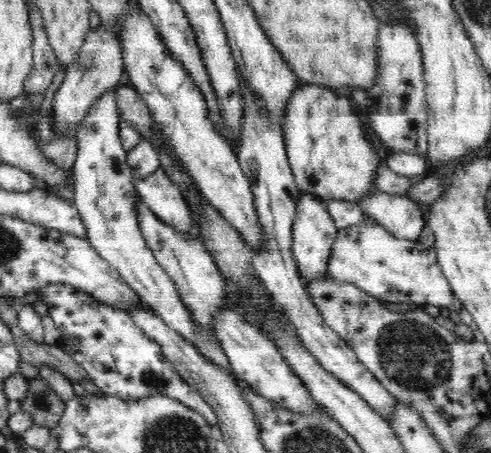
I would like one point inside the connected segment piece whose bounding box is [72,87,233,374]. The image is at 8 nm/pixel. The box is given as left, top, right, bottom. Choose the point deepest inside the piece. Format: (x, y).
(104, 185)

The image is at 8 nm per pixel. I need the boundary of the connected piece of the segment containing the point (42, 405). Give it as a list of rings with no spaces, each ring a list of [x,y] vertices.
[[[41,377],[26,378],[30,390],[24,400],[20,400],[20,410],[32,415],[34,425],[52,428],[60,422],[66,403],[60,400],[56,393]]]

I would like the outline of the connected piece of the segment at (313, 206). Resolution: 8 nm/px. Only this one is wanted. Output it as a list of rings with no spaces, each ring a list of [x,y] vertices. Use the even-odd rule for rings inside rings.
[[[310,194],[302,195],[297,200],[295,217],[292,225],[292,252],[297,263],[299,276],[305,281],[312,278],[327,276],[327,266],[331,257],[332,245],[337,238],[338,229],[328,212],[326,201],[312,197]]]

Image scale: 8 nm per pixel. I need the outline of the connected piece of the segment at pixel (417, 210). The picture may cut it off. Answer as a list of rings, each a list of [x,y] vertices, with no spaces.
[[[376,191],[357,203],[366,216],[396,238],[419,240],[426,218],[422,205],[417,202],[406,196]]]

